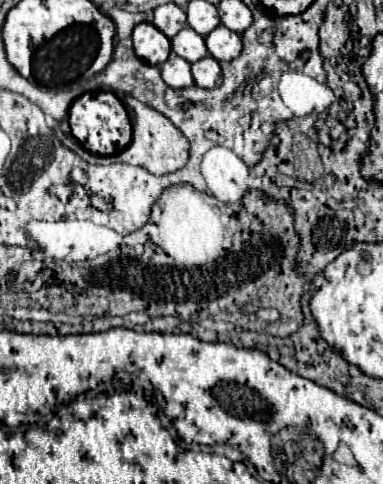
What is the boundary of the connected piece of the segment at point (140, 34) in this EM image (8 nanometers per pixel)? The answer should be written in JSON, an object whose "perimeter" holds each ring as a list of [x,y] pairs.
{"perimeter":[[[140,23],[132,31],[134,51],[148,65],[160,65],[170,55],[170,41],[152,23]]]}

